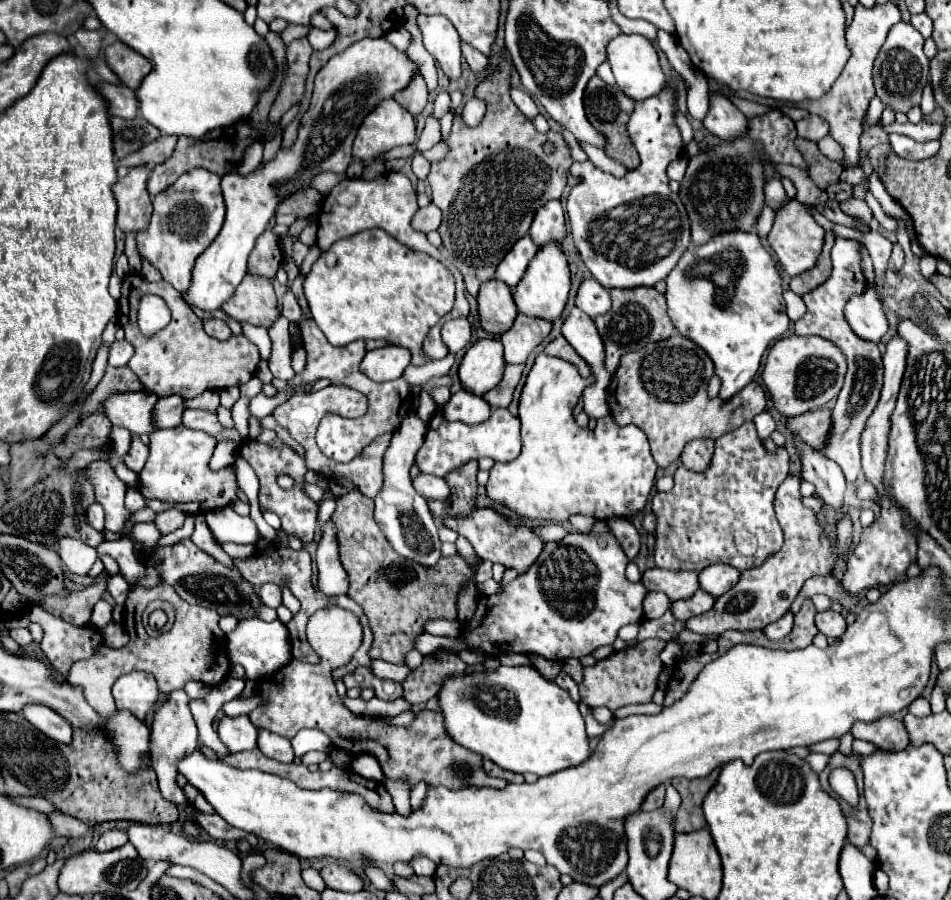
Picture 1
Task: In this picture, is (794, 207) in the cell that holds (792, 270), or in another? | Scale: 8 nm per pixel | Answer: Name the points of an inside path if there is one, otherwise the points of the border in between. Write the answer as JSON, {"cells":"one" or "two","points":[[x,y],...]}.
{"cells":"one","points":[[786,230]]}

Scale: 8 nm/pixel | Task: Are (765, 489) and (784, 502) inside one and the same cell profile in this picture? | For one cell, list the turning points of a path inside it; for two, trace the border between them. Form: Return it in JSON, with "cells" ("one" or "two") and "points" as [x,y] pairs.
{"cells":"two","points":[[772,556],[781,550],[784,542],[784,532],[774,511],[774,497],[777,493],[777,488],[790,475]]}

